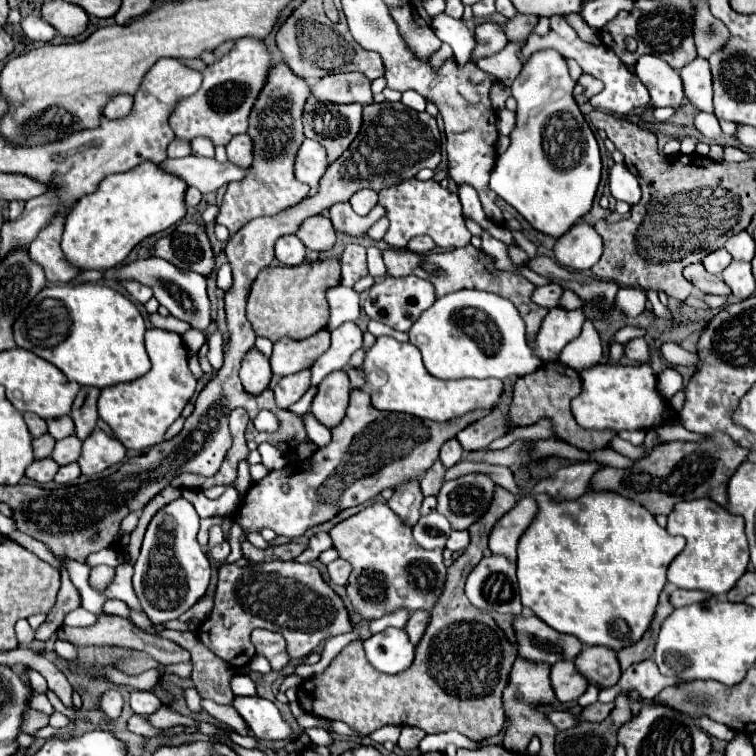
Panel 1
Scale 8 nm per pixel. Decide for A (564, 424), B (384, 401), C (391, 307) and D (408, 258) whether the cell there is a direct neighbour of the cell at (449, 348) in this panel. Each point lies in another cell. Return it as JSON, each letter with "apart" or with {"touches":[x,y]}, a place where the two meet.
{"A":{"touches":[530,372]},"B":{"touches":[447,379]},"C":{"touches":[421,313]},"D":{"touches":[498,295]}}

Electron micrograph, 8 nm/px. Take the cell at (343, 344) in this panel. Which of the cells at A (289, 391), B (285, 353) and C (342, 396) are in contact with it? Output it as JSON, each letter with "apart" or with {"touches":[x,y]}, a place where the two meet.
{"A":{"touches":[311,376]},"B":{"touches":[323,351]},"C":{"touches":[330,373]}}

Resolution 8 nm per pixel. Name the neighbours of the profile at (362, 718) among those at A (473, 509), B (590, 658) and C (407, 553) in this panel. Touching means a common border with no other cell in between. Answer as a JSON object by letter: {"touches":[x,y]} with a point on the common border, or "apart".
{"A":{"touches":[486,510]},"B":"apart","C":{"touches":[442,590]}}

